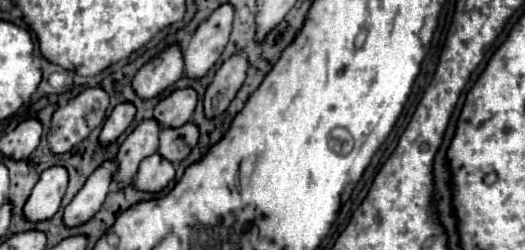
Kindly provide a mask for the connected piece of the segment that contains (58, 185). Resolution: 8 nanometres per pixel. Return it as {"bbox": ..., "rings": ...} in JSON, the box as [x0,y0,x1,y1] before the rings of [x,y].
{"bbox":[24,167,68,223],"rings":[[[50,167],[42,171],[38,185],[34,185],[24,205],[26,219],[38,223],[38,221],[46,221],[54,217],[64,197],[66,185],[68,185],[68,171],[64,167]]]}

